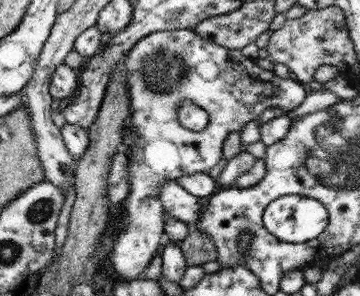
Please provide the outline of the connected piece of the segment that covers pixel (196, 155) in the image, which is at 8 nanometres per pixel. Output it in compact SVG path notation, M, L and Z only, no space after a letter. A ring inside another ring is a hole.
M191 28L173 31L158 31L140 39L124 56L127 67L127 93L129 93L130 113L128 124L133 129L134 145L125 150L128 157L130 175L129 196L113 211L120 219L114 235L114 251L110 261L121 280L140 279L145 268L161 251L165 239L164 215L166 209L161 204L161 187L170 179L183 176L208 174L223 159L223 144L235 131L241 133L267 108L281 107L287 113L306 101L307 91L303 83L293 77L281 77L273 72L257 67L251 59L243 57L241 50L223 47L211 40L203 39ZM183 103L195 103L209 113L210 123L204 131L193 132L183 128L179 121L178 107Z

